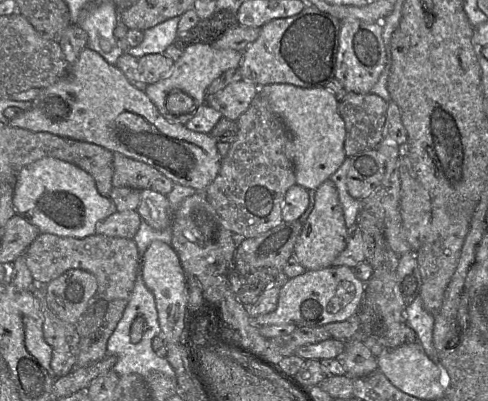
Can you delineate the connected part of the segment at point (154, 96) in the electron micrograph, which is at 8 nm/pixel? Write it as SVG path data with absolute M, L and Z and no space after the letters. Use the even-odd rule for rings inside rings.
M192 44L185 48L182 56L174 63L171 72L158 82L148 84L144 92L155 104L158 111L170 122L185 125L196 113L198 107L206 102L208 86L228 69L238 69L242 61L242 52L234 49L217 49L211 44ZM173 89L179 89L194 100L191 110L181 115L173 115L166 108L166 98Z

